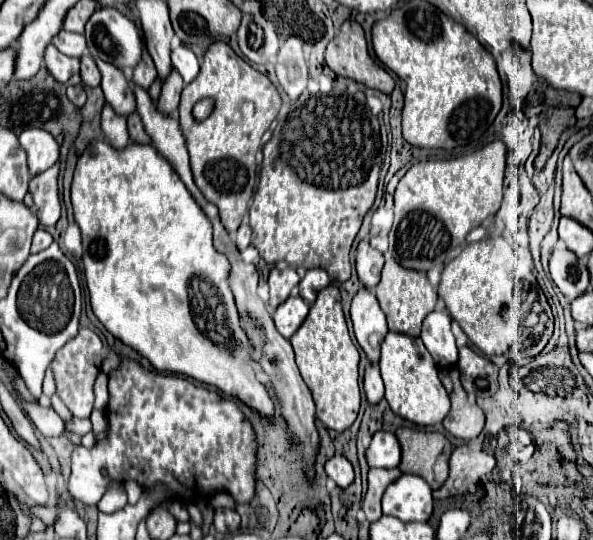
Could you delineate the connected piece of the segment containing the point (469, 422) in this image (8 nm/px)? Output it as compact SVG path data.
M456 365L440 369L440 381L446 387L452 409L444 419L444 429L460 439L474 439L484 427L484 413L478 405L470 405L466 391L460 385L460 371Z

